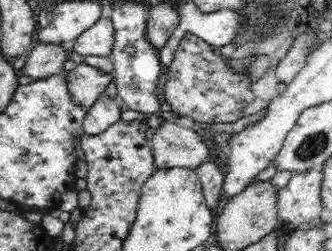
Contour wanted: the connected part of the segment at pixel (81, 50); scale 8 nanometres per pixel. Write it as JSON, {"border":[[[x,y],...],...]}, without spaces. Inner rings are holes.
{"border":[[[100,17],[94,26],[85,30],[74,42],[71,51],[80,60],[84,56],[109,57],[115,43],[115,28],[111,19]]]}

